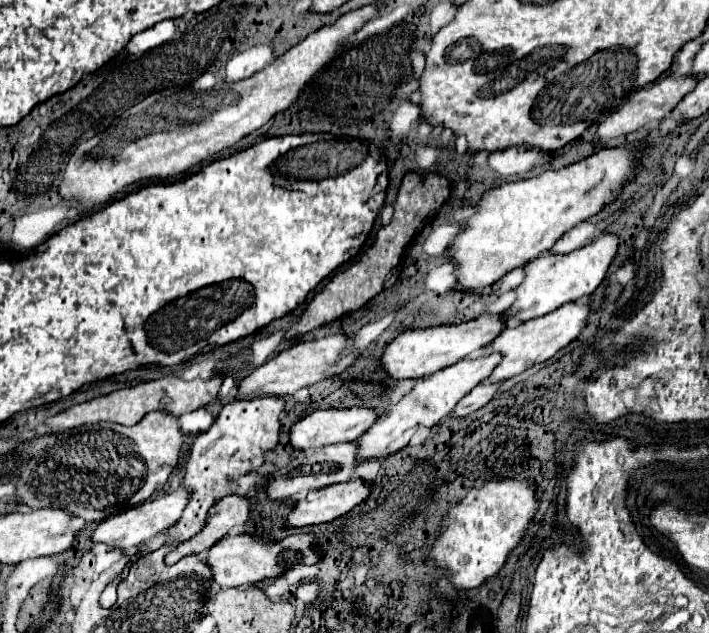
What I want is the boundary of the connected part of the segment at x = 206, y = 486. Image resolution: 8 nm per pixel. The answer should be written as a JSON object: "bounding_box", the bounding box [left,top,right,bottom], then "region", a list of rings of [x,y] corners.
{"bounding_box":[100,397,284,609],"region":[[[254,397],[254,399],[244,399],[244,401],[234,401],[222,407],[222,411],[218,413],[214,425],[208,431],[202,431],[192,447],[190,447],[190,455],[184,463],[184,479],[182,479],[182,487],[190,493],[188,505],[182,511],[182,517],[168,529],[156,533],[152,539],[142,541],[134,551],[128,551],[126,555],[130,557],[130,561],[126,563],[124,571],[112,579],[102,595],[100,595],[100,607],[108,609],[110,605],[116,603],[116,587],[122,579],[126,579],[128,569],[132,563],[136,563],[140,557],[164,547],[164,545],[176,545],[186,541],[188,537],[196,535],[202,527],[204,527],[204,517],[208,515],[208,509],[212,507],[212,503],[216,503],[218,499],[222,499],[230,487],[230,483],[242,475],[248,475],[250,471],[256,471],[262,463],[264,463],[264,453],[274,449],[278,443],[278,435],[280,435],[280,413],[284,411],[284,401],[280,397]]]}

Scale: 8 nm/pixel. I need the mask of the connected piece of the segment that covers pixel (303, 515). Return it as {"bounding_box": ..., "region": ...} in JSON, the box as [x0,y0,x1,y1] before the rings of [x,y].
{"bounding_box":[284,479,370,527],"region":[[[352,479],[346,483],[328,485],[320,491],[312,491],[304,501],[294,503],[294,509],[288,513],[284,527],[306,527],[334,521],[362,503],[368,495],[370,487],[362,479]]]}

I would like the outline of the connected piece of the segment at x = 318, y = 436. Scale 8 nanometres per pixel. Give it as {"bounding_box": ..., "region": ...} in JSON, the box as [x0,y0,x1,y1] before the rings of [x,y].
{"bounding_box":[288,407,376,451],"region":[[[362,407],[314,411],[290,425],[288,445],[298,451],[312,451],[322,445],[356,441],[372,421],[376,421],[376,411]]]}

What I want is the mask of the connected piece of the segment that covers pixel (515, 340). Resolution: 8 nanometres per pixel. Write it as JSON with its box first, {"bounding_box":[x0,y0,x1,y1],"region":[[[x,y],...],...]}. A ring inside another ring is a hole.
{"bounding_box":[486,299,590,383],"region":[[[580,299],[576,303],[568,303],[562,305],[560,309],[544,315],[544,317],[536,317],[532,321],[524,321],[524,325],[518,327],[506,327],[492,343],[486,345],[486,355],[490,353],[500,353],[502,361],[494,367],[494,371],[490,373],[490,377],[486,379],[488,383],[498,383],[498,381],[506,381],[538,363],[548,361],[556,351],[560,351],[562,347],[566,347],[570,341],[574,341],[578,337],[578,333],[586,327],[586,319],[590,315],[590,307],[586,299]]]}

